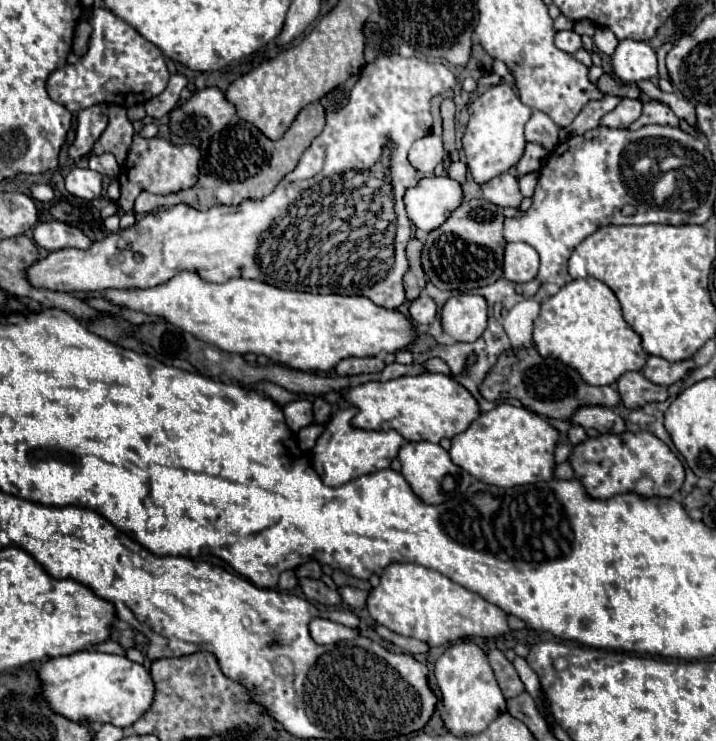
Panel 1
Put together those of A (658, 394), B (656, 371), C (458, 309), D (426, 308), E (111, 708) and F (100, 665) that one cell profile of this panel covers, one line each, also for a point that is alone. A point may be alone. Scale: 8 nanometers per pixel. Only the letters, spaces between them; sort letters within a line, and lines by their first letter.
A
B
C
D
E F

